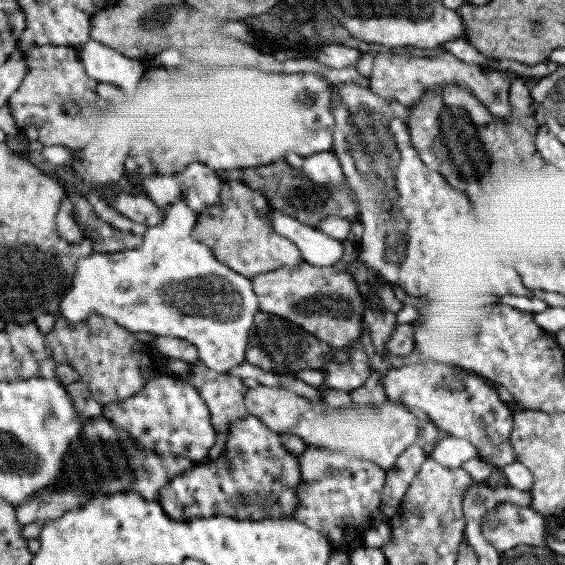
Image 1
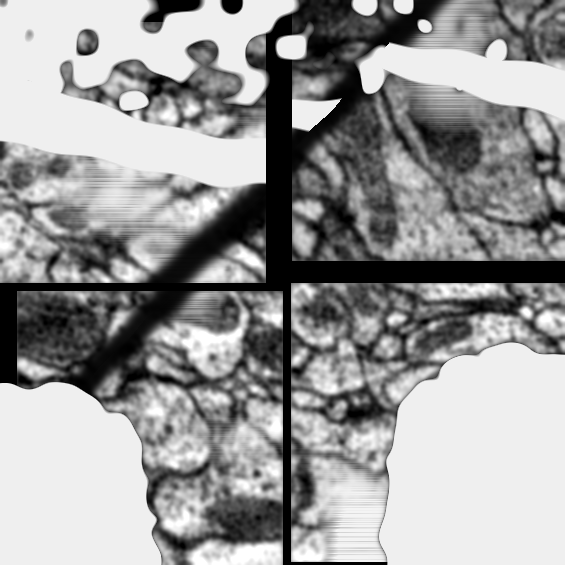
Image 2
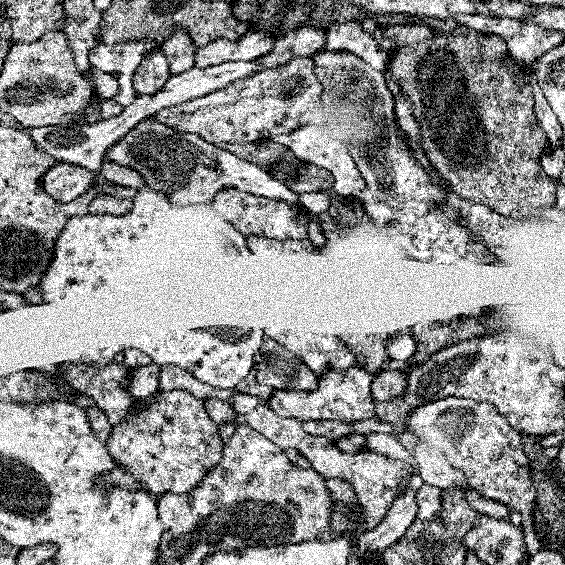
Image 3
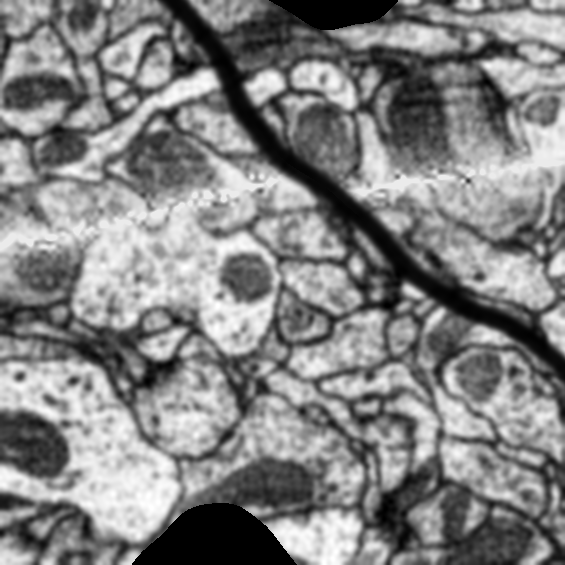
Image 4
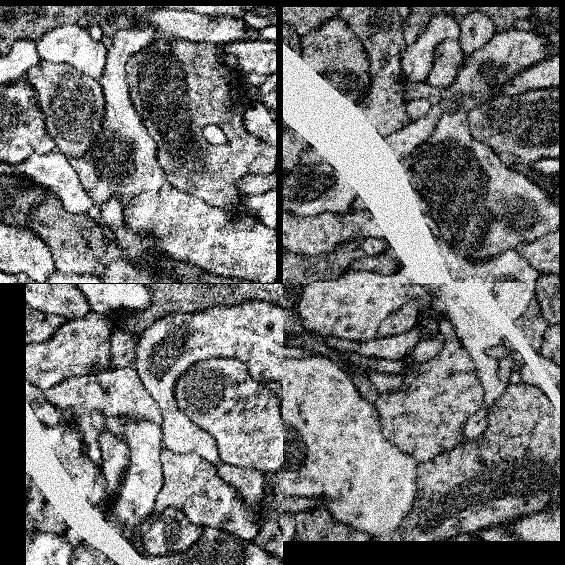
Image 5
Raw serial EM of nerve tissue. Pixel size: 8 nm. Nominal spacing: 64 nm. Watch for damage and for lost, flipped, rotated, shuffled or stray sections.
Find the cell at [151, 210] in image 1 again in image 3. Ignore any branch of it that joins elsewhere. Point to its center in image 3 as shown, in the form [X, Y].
[123, 176]

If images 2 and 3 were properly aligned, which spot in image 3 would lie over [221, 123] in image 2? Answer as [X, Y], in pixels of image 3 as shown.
[207, 77]

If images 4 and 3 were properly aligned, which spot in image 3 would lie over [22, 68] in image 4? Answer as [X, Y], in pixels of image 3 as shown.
[21, 67]

